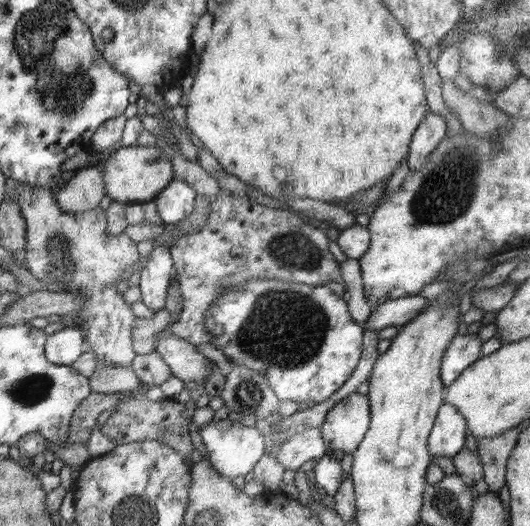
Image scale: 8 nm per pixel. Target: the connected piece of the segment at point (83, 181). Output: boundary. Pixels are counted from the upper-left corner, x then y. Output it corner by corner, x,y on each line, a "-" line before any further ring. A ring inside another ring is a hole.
96,167
80,168
65,187
55,191
57,203
67,213
92,210
106,196
104,173

